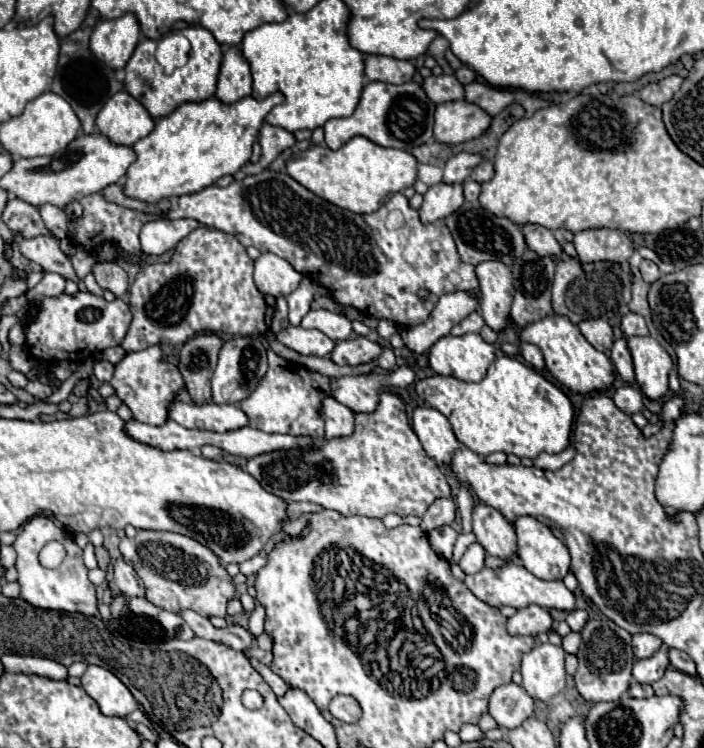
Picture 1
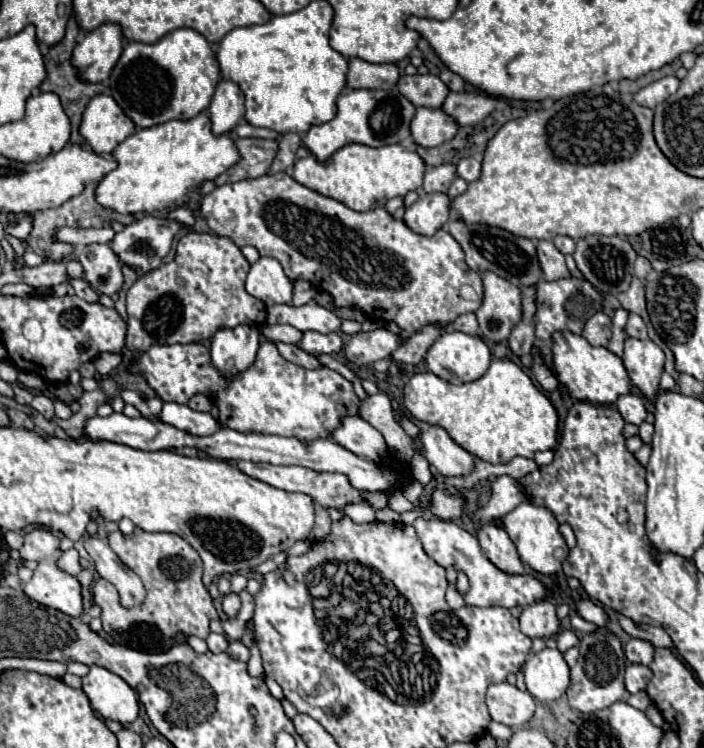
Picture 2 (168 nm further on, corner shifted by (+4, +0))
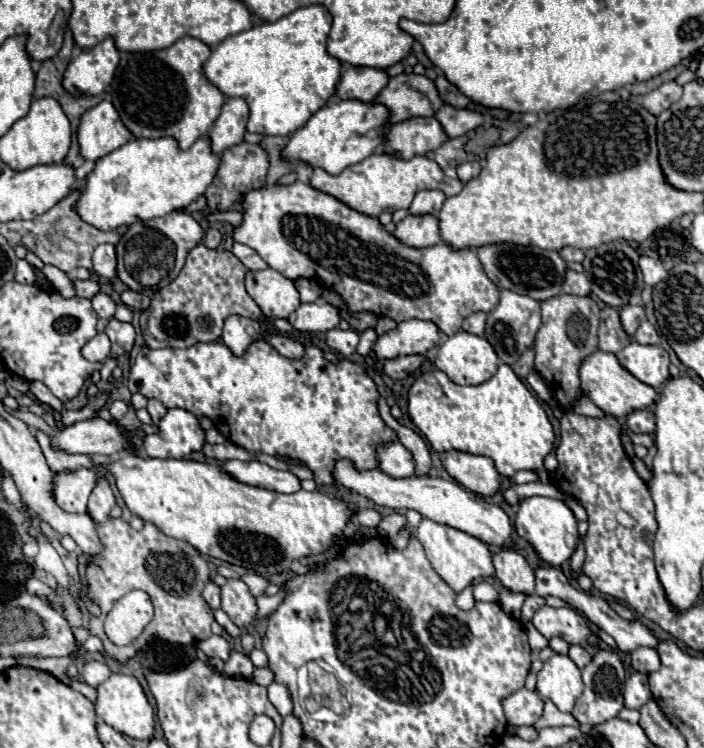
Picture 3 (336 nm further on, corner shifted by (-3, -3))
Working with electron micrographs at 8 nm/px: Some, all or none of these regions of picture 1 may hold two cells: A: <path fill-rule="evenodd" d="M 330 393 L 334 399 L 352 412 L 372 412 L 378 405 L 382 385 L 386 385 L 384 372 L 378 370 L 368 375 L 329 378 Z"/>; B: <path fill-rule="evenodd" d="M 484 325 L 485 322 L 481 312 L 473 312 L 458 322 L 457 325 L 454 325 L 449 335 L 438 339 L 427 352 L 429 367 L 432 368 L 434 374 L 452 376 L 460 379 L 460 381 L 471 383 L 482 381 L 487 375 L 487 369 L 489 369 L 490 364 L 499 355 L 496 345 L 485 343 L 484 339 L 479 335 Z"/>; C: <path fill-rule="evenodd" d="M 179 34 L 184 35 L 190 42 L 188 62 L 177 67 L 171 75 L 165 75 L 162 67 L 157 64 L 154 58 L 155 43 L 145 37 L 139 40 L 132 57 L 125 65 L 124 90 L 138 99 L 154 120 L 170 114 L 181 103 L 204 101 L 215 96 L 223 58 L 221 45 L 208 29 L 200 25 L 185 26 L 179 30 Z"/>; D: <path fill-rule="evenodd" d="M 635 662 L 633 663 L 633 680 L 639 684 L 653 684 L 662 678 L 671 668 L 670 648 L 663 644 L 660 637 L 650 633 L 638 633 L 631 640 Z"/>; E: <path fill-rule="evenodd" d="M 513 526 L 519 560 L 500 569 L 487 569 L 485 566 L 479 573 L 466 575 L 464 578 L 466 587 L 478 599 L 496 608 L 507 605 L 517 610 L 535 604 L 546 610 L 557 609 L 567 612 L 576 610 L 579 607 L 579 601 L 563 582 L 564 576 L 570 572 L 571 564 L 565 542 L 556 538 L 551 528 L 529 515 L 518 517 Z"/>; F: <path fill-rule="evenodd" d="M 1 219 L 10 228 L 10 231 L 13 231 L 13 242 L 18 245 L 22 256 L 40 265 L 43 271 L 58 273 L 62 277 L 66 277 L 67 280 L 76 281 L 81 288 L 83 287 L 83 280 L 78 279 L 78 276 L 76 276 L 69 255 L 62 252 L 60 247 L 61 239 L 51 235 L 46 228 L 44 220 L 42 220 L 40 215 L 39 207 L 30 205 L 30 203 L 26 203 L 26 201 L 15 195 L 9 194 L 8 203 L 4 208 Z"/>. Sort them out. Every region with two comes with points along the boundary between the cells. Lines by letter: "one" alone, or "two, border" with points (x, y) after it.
A: one
B: two, border (449, 334), (456, 336), (466, 333), (478, 334)
C: one
D: two, border (663, 644), (650, 656), (636, 659)
E: two, border (518, 561), (541, 579), (562, 580)
F: two, border (13, 232), (19, 232), (27, 237), (37, 234), (49, 234)

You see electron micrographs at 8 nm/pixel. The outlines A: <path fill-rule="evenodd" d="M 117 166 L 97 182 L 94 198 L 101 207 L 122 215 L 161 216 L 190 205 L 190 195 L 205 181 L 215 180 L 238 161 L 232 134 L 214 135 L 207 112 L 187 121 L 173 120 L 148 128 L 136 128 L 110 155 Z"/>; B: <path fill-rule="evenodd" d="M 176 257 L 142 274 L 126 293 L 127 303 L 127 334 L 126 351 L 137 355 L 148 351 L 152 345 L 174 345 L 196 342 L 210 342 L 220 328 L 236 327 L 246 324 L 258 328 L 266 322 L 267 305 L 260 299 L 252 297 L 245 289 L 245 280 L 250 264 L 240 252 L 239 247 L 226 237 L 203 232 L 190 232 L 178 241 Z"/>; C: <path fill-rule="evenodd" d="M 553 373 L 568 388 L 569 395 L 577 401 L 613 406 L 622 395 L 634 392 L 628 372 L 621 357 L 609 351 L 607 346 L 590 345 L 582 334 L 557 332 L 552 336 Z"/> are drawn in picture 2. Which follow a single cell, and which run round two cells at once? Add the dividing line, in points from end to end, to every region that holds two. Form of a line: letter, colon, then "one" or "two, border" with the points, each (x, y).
A: one
B: one
C: one

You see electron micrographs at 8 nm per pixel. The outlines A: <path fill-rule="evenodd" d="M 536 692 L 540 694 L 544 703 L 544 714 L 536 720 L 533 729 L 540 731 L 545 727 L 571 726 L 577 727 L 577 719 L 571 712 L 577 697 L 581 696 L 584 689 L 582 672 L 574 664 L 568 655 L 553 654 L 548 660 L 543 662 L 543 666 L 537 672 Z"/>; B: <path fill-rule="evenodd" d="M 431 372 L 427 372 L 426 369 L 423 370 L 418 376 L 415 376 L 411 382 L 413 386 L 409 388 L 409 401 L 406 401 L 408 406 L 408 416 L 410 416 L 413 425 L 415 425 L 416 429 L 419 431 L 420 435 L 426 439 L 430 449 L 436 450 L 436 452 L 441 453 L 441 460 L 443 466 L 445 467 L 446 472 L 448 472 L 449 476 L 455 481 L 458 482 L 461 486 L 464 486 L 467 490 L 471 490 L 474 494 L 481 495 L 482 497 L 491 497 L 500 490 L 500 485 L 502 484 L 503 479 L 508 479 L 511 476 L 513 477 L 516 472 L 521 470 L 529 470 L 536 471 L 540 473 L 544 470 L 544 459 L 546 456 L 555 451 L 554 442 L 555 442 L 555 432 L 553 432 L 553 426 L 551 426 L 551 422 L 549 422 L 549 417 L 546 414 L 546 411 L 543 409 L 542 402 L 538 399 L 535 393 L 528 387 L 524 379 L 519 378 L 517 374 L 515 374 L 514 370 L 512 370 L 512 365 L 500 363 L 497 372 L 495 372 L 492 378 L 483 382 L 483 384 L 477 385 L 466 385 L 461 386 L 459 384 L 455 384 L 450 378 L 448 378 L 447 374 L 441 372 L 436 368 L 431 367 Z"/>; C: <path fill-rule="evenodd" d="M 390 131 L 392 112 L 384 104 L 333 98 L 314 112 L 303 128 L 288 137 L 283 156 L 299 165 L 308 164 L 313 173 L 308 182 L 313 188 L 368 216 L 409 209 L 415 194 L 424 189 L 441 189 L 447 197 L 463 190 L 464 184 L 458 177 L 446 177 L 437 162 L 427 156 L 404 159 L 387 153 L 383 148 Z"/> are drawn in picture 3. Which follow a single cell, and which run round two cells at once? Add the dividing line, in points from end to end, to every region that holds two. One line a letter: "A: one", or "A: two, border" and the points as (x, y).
A: two, border (543, 699), (547, 697), (556, 707), (570, 713)
B: two, border (441, 453), (448, 449), (458, 449), (486, 455), (503, 478)
C: two, border (383, 149), (335, 174), (328, 173), (320, 167), (310, 169)

